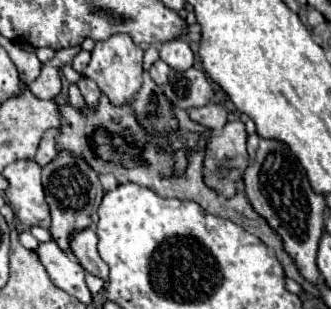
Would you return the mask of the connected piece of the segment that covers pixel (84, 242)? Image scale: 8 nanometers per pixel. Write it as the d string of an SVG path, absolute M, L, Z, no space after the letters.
M84 229L84 231L78 231L72 237L72 251L74 251L74 255L80 261L80 265L86 271L90 271L92 275L96 275L96 277L100 277L100 279L106 281L106 277L108 277L108 265L98 255L96 243L98 243L96 233L92 229Z

